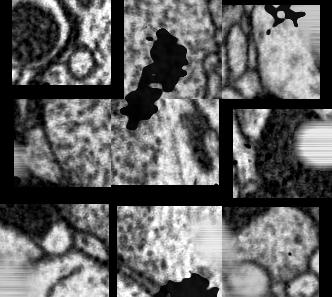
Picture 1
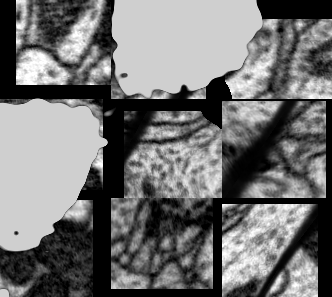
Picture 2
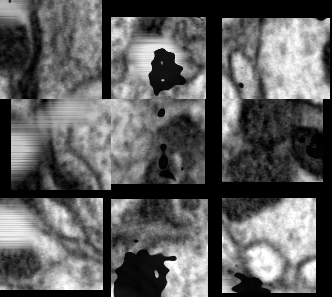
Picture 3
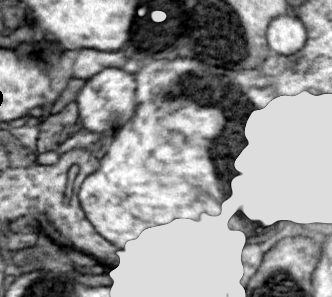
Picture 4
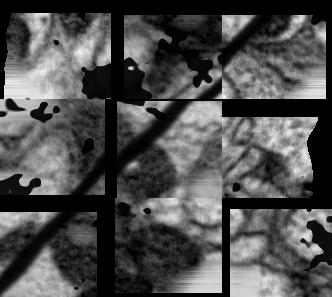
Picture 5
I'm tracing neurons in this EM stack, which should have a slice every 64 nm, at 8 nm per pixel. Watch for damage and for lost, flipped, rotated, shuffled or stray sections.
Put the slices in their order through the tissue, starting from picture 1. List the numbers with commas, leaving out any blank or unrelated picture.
1, 2, 3, 5, 4

